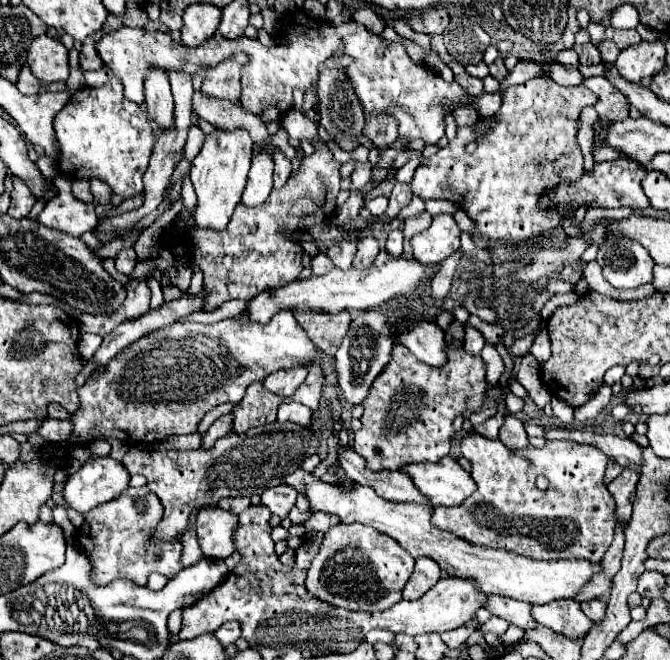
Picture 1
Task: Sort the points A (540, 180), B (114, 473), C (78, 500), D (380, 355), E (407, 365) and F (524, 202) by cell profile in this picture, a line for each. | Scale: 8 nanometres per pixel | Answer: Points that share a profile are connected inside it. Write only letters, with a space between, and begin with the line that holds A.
A F
B C
D
E

